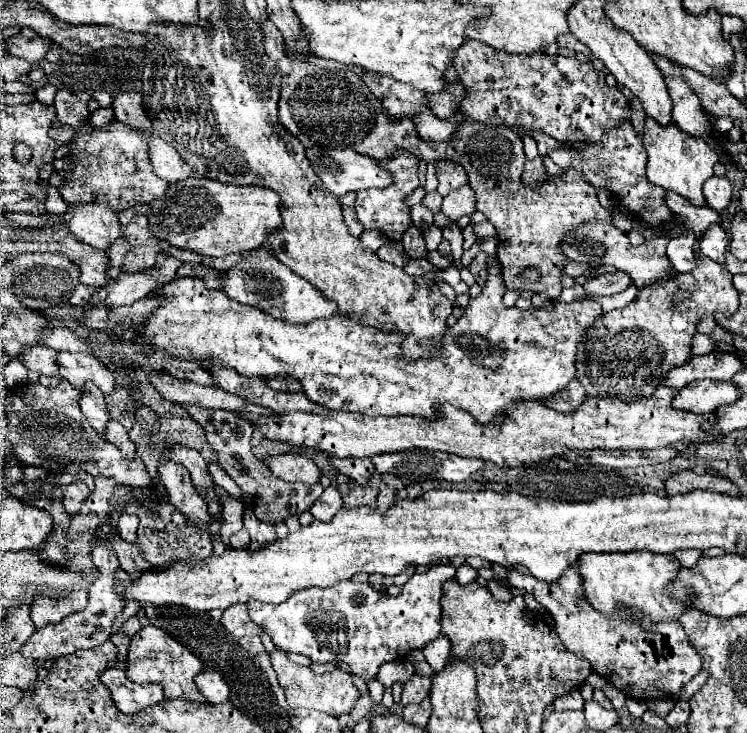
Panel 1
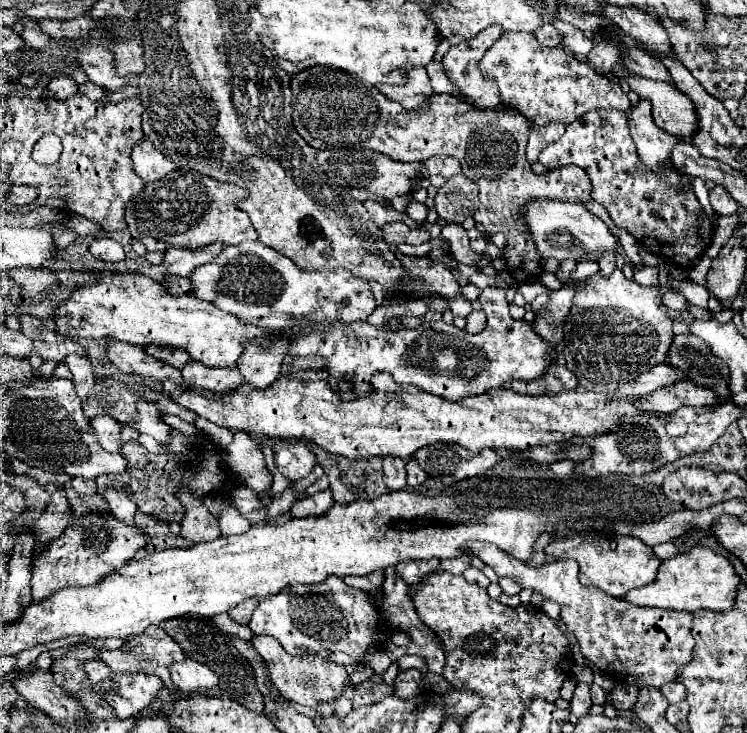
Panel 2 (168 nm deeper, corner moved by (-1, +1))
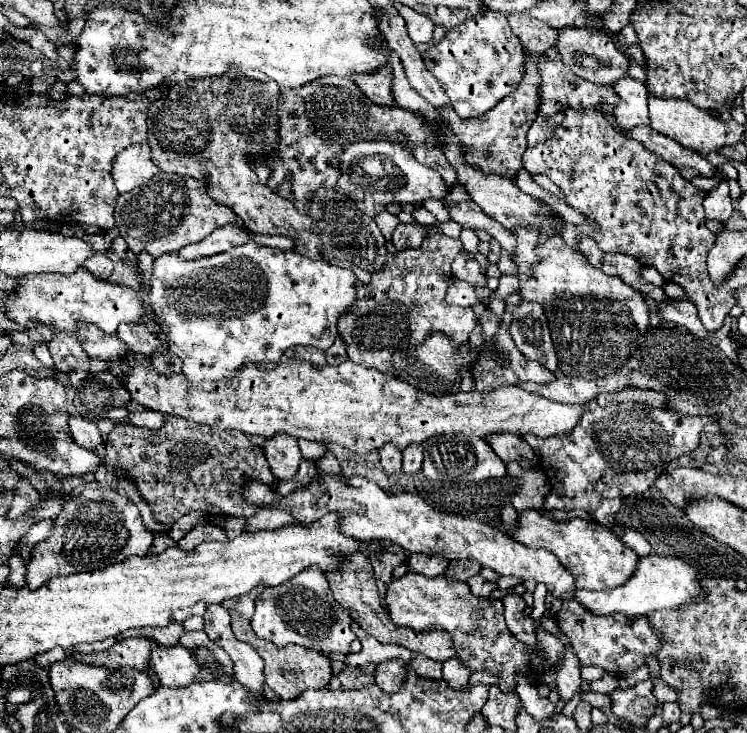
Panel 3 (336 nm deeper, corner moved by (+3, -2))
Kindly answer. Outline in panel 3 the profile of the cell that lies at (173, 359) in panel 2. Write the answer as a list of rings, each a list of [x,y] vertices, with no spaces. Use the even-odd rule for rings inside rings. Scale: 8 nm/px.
[[[120,325],[118,337],[134,353],[142,353],[146,357],[152,357],[154,353],[170,353],[168,343],[158,339],[158,337],[154,337],[152,333],[148,333],[148,329],[144,329],[142,325]]]

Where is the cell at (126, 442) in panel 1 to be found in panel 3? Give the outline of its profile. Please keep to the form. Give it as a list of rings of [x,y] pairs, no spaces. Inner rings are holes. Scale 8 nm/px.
[[[70,417],[68,421],[70,425],[70,435],[72,439],[82,445],[84,449],[90,449],[90,451],[100,451],[104,447],[104,439],[96,427],[96,423],[84,419],[84,417]]]

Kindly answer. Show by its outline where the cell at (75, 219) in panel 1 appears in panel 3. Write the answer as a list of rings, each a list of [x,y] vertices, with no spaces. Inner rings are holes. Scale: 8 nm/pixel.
[[[92,253],[92,257],[88,257],[84,267],[88,267],[88,271],[92,271],[100,279],[108,279],[112,269],[114,269],[114,263],[104,253]]]

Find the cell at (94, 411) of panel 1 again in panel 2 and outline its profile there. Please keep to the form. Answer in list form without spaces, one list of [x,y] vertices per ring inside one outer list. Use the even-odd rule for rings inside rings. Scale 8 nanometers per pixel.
[[[70,354],[70,356],[66,356],[66,366],[70,368],[70,372],[74,376],[72,378],[74,388],[76,388],[78,396],[80,396],[80,400],[84,402],[86,394],[94,386],[94,374],[92,374],[90,358],[88,356],[80,356],[80,354]]]

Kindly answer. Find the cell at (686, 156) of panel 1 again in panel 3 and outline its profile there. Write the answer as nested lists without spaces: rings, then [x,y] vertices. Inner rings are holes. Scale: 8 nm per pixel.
[[[626,75],[614,83],[614,89],[620,95],[620,103],[614,111],[618,125],[624,129],[634,129],[636,125],[650,125],[648,91],[644,89],[644,85]]]

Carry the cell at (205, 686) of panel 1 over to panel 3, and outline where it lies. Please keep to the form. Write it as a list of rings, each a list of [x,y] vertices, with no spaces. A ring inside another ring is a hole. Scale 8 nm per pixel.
[[[158,647],[150,657],[152,667],[160,679],[160,685],[166,687],[184,687],[196,681],[196,673],[200,673],[200,665],[192,659],[186,647]]]

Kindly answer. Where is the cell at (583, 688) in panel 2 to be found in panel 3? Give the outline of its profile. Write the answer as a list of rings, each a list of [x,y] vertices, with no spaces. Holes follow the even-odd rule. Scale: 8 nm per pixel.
[[[566,649],[566,657],[558,665],[556,677],[558,677],[558,693],[560,693],[560,699],[564,703],[568,703],[580,691],[580,685],[582,685],[580,663],[578,663],[578,657],[574,655],[572,649]]]

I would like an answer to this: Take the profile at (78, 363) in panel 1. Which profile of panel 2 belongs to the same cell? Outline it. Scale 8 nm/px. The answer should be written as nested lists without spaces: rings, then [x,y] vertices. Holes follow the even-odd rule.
[[[58,340],[54,344],[44,344],[42,348],[38,348],[38,352],[40,352],[40,356],[44,360],[52,360],[52,362],[58,362],[58,364],[62,364],[64,358],[68,354],[72,354],[72,352],[82,354],[82,356],[86,354],[86,350],[78,342],[74,342],[74,340]]]

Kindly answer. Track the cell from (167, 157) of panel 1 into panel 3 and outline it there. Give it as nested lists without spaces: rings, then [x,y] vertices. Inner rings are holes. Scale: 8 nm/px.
[[[130,145],[116,155],[112,177],[118,193],[128,193],[144,183],[148,183],[158,173],[158,167],[152,163],[150,145]]]

